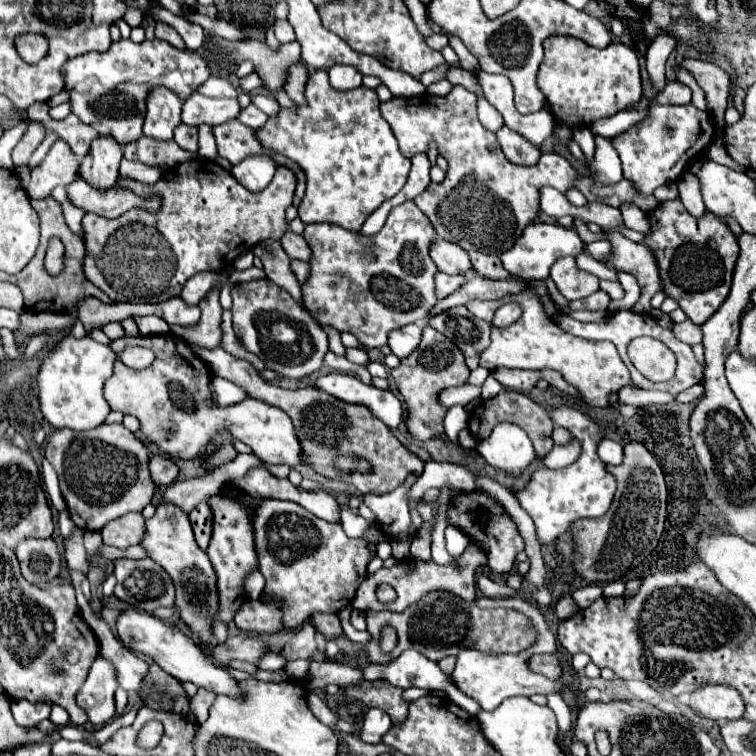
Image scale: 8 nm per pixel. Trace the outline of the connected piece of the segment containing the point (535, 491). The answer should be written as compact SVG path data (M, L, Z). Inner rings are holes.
M569 406L551 408L551 418L557 426L567 428L577 440L581 440L583 450L581 450L579 460L567 468L535 470L529 486L523 492L515 492L515 498L519 500L519 504L533 518L541 544L549 544L557 536L565 534L569 530L569 526L579 518L603 516L609 510L609 506L613 502L613 494L615 494L615 478L611 474L607 474L605 464L599 460L599 456L595 452L599 440L603 438L597 424L583 412L569 408Z

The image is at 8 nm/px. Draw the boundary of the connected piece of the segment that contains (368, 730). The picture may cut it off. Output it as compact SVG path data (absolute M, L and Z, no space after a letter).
M369 708L363 716L363 728L359 732L359 738L369 744L379 744L381 736L391 728L391 718L381 708Z

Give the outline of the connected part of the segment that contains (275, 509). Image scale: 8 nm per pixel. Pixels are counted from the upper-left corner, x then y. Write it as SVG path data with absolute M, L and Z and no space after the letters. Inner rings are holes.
M247 494L235 496L237 502L249 508L251 522L253 522L253 538L255 538L255 552L259 560L259 570L265 576L263 596L269 600L277 600L283 604L283 626L287 630L299 628L309 612L341 612L345 606L351 604L355 590L367 578L367 564L373 554L367 550L363 540L349 538L341 524L321 522L321 518L313 516L305 508L297 506L295 502L283 502L273 498L253 498Z

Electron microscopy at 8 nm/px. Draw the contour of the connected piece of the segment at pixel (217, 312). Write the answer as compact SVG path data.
M219 290L209 294L205 302L201 302L201 320L195 326L176 326L176 336L188 343L205 348L219 346L223 338L221 329L221 304L219 304Z

